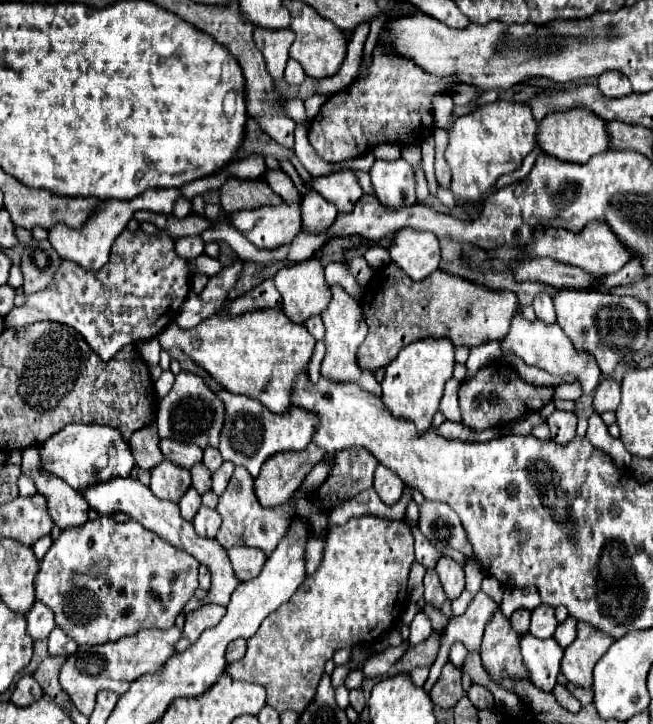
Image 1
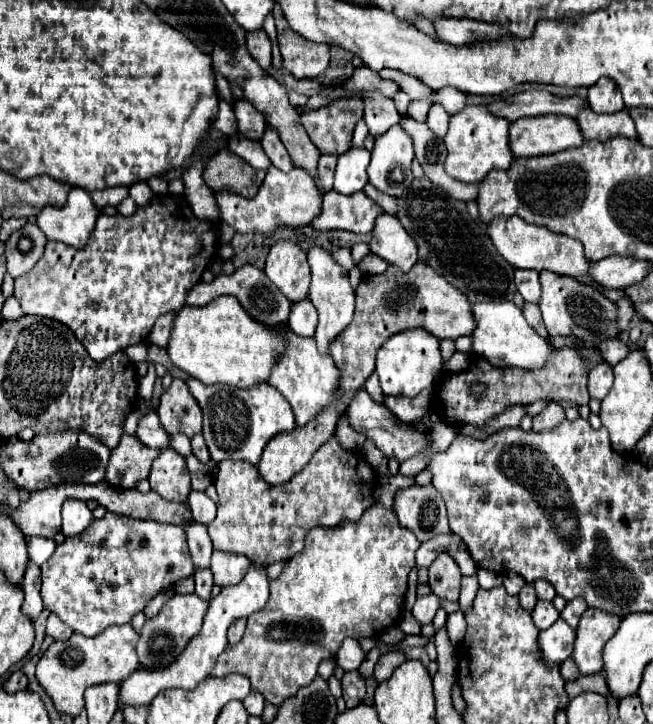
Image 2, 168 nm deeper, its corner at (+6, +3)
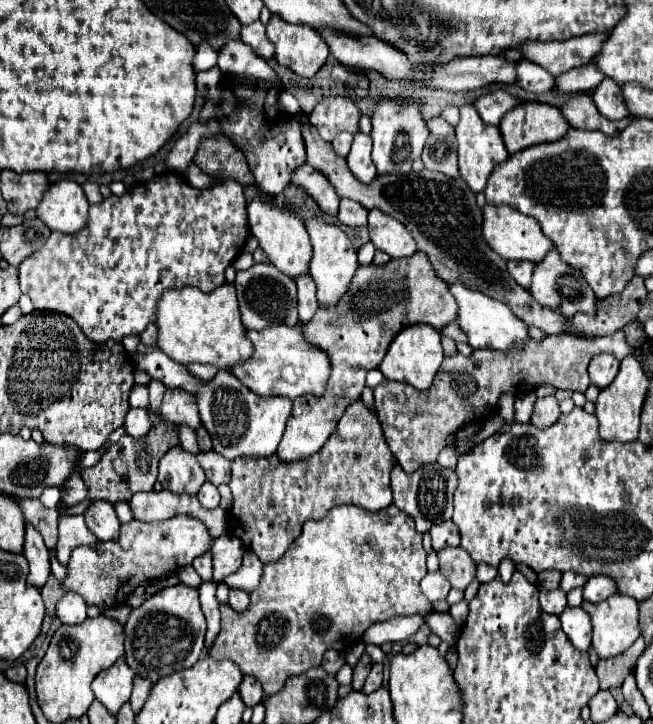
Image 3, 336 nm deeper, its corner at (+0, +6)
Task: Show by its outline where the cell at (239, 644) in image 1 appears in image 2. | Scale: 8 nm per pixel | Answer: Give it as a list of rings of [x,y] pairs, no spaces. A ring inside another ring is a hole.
[[[239,619],[237,623],[233,623],[229,627],[229,645],[235,645],[235,643],[241,641],[241,637],[245,633],[245,625],[247,625],[247,621],[245,619]]]

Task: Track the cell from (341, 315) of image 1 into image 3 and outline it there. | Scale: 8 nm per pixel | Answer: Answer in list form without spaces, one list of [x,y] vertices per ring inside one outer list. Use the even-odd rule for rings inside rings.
[[[309,218],[309,220],[305,220],[305,228],[311,236],[313,254],[311,254],[311,262],[309,262],[309,274],[313,276],[313,280],[317,284],[317,300],[323,306],[335,306],[347,292],[349,282],[355,276],[355,270],[359,268],[357,252],[355,252],[351,240],[347,238],[347,234],[335,224],[327,224],[321,218]]]

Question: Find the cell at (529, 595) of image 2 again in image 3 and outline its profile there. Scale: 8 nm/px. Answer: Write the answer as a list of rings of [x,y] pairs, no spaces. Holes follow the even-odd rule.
[[[545,570],[543,574],[539,574],[539,582],[537,582],[541,588],[547,588],[547,590],[555,590],[559,588],[561,584],[561,572],[559,570]]]

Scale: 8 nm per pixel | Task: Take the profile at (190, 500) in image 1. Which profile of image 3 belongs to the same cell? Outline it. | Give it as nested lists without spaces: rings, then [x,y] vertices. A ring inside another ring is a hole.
[[[205,552],[203,556],[195,558],[193,568],[195,568],[197,574],[201,576],[201,580],[211,580],[211,572],[213,572],[213,570],[211,570],[211,554]]]

